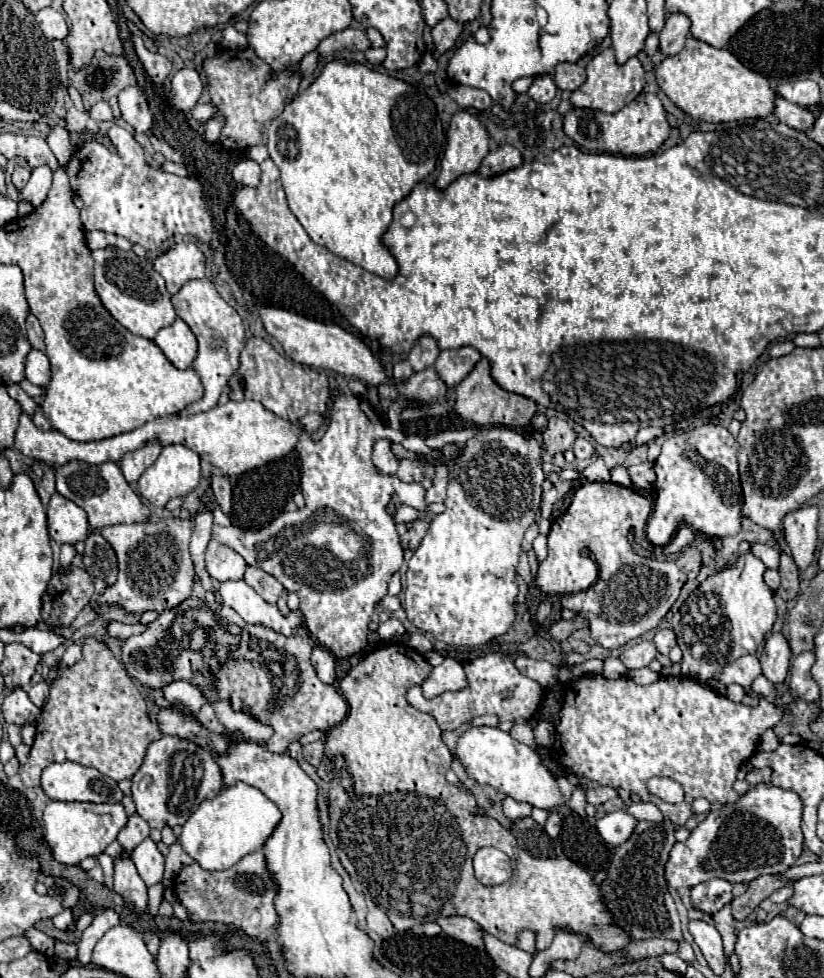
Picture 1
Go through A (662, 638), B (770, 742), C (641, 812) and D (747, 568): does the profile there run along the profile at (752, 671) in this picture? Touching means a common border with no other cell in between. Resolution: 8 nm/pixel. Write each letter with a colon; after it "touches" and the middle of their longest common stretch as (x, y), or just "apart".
A: apart
B: apart
C: apart
D: touches (731, 663)

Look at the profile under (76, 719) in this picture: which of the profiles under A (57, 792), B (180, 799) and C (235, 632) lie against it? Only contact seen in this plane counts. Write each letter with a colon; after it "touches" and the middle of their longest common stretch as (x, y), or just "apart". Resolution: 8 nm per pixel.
A: touches (80, 765)
B: touches (144, 756)
C: touches (124, 668)

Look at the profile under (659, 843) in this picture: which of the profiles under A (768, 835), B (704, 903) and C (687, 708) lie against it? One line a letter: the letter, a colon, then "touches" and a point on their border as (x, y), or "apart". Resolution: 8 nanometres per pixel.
A: touches (665, 865)
B: apart
C: touches (671, 820)

